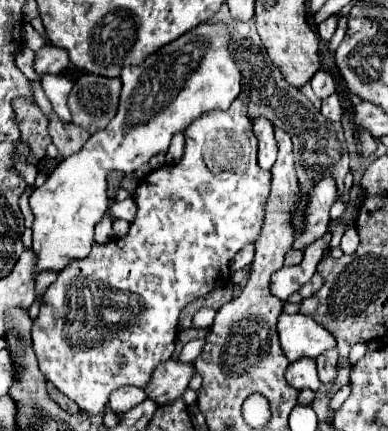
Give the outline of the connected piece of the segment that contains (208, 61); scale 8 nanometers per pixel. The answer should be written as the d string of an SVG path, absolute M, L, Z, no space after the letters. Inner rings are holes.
M202 23L164 45L146 63L122 69L122 93L116 117L104 131L94 133L78 155L62 159L46 183L30 195L36 273L60 273L72 261L84 259L90 253L94 225L108 211L106 175L110 171L132 173L148 163L152 155L166 151L174 133L184 131L198 115L230 107L238 91L242 91L240 69L228 51L230 37L226 23Z

